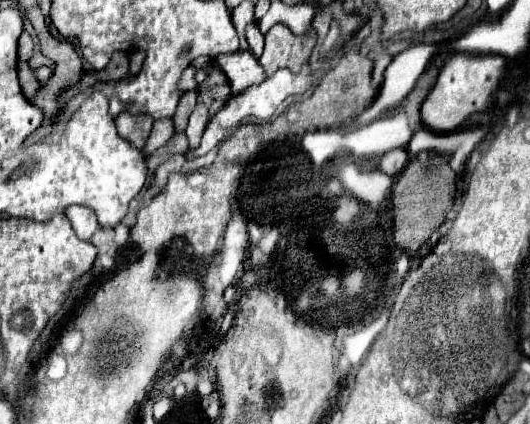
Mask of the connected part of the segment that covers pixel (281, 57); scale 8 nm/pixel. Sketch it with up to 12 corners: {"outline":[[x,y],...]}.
{"outline":[[285,25],[265,33],[259,57],[267,75],[299,71],[317,35],[293,35]]}

